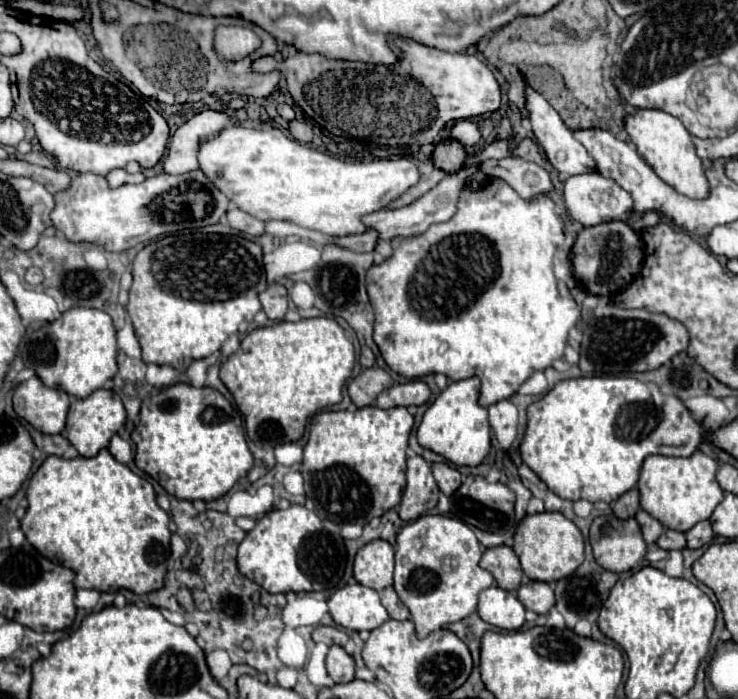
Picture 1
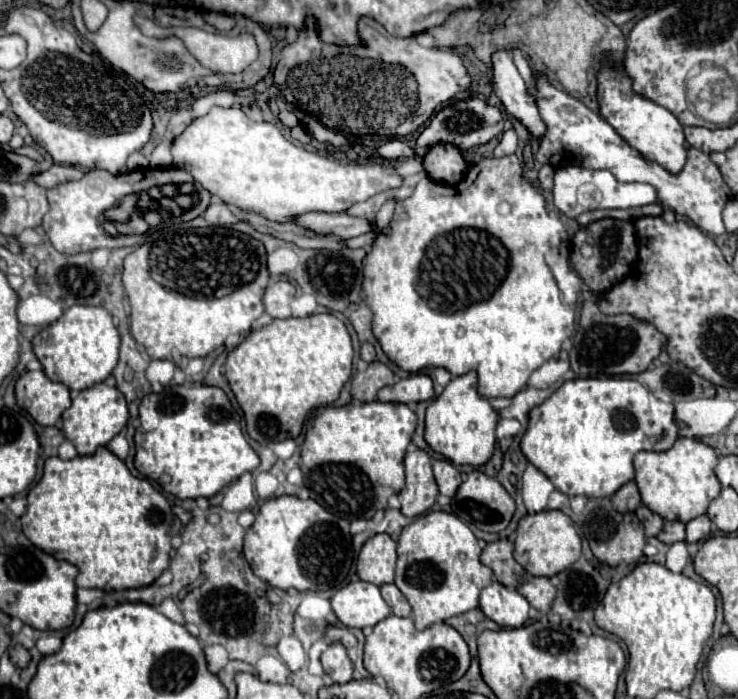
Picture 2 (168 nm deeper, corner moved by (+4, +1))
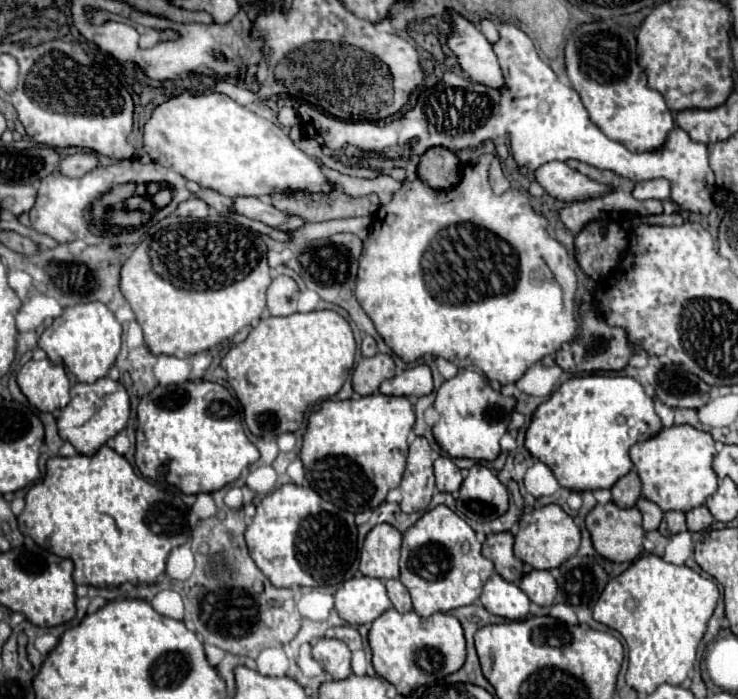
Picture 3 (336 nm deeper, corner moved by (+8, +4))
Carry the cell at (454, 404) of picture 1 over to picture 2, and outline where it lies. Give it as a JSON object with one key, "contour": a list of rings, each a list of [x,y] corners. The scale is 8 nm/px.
{"contour":[[[467,372],[455,376],[439,398],[427,406],[425,418],[425,442],[439,454],[443,454],[453,464],[485,464],[495,448],[495,426],[497,412],[491,408],[489,400],[477,394],[477,374]]]}

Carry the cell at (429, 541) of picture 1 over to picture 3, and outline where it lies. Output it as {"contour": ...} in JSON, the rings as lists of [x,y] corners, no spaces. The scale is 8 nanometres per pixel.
{"contour":[[[445,505],[427,511],[403,535],[399,567],[401,583],[409,589],[413,609],[421,617],[475,603],[475,593],[479,599],[483,583],[495,573],[493,563],[481,555],[481,543],[475,539],[475,531]]]}

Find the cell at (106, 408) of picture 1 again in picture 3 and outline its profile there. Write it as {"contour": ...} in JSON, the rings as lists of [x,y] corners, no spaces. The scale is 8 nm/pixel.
{"contour":[[[101,377],[95,383],[77,383],[71,389],[71,401],[57,419],[59,435],[63,441],[69,441],[79,453],[93,455],[99,451],[101,445],[105,445],[111,437],[115,437],[119,431],[127,427],[131,413],[129,405],[129,395],[119,381]]]}

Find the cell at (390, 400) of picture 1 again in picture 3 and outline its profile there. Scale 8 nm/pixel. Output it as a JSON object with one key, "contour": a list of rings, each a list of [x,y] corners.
{"contour":[[[417,365],[413,369],[407,369],[401,375],[395,375],[393,379],[381,383],[379,391],[383,395],[405,395],[405,397],[429,395],[433,391],[431,369],[427,365]]]}

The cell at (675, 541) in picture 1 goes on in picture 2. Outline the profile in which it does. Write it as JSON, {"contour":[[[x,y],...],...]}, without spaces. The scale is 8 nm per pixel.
{"contour":[[[665,522],[661,534],[657,536],[657,540],[661,540],[663,544],[673,544],[673,542],[681,542],[685,540],[685,524],[681,522]]]}

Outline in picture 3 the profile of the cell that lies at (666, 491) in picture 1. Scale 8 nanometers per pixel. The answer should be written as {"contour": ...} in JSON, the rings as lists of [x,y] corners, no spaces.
{"contour":[[[691,425],[663,427],[647,441],[631,447],[631,461],[643,483],[643,497],[657,503],[663,511],[689,511],[705,503],[717,489],[717,475],[711,467],[715,457],[715,441],[711,433],[699,431]]]}

